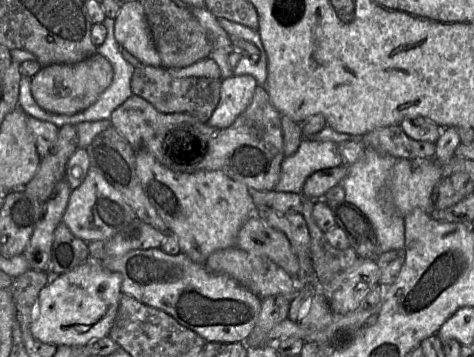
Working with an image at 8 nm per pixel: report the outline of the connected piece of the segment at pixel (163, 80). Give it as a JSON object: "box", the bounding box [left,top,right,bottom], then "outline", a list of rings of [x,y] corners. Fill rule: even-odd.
{"box":[131,64,221,123],"outline":[[[140,64],[134,69],[131,89],[133,94],[151,103],[161,113],[186,112],[207,123],[220,100],[221,81],[208,77],[175,78],[163,66]]]}

